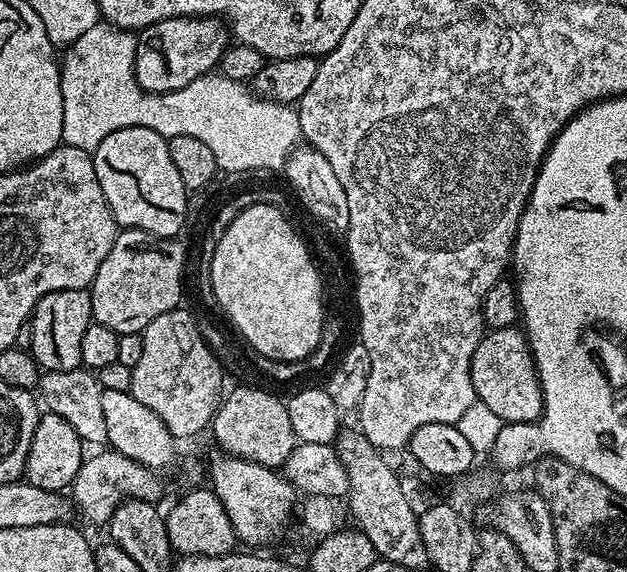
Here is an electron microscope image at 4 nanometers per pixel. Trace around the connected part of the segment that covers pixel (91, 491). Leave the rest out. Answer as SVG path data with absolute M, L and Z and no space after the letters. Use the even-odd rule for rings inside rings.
M97 451L94 455L86 456L85 462L79 467L79 475L75 475L71 486L71 501L77 509L81 512L81 517L85 521L90 521L93 525L101 525L101 527L108 526L109 516L112 515L114 509L121 504L122 501L129 500L130 497L139 499L140 501L152 501L154 503L160 502L161 497L161 481L154 470L149 469L143 463L139 463L135 459L127 459L127 455L118 453L116 451L108 451L109 453L101 453L105 451Z

